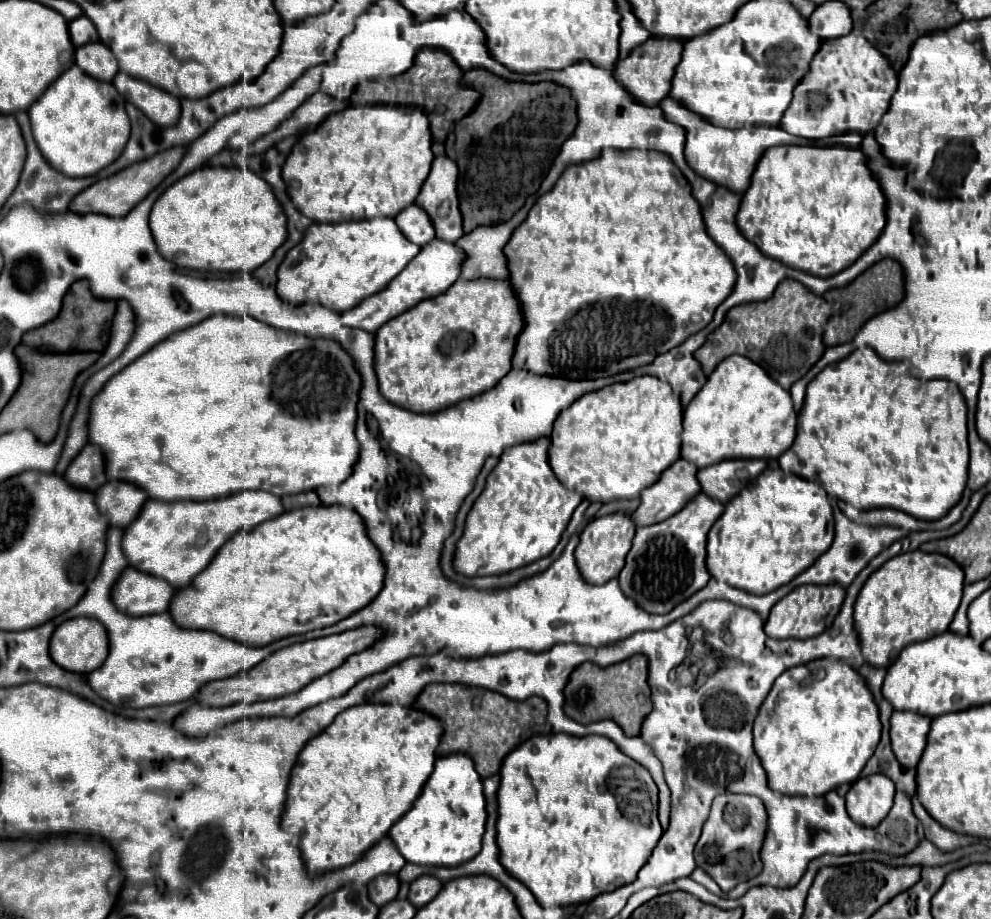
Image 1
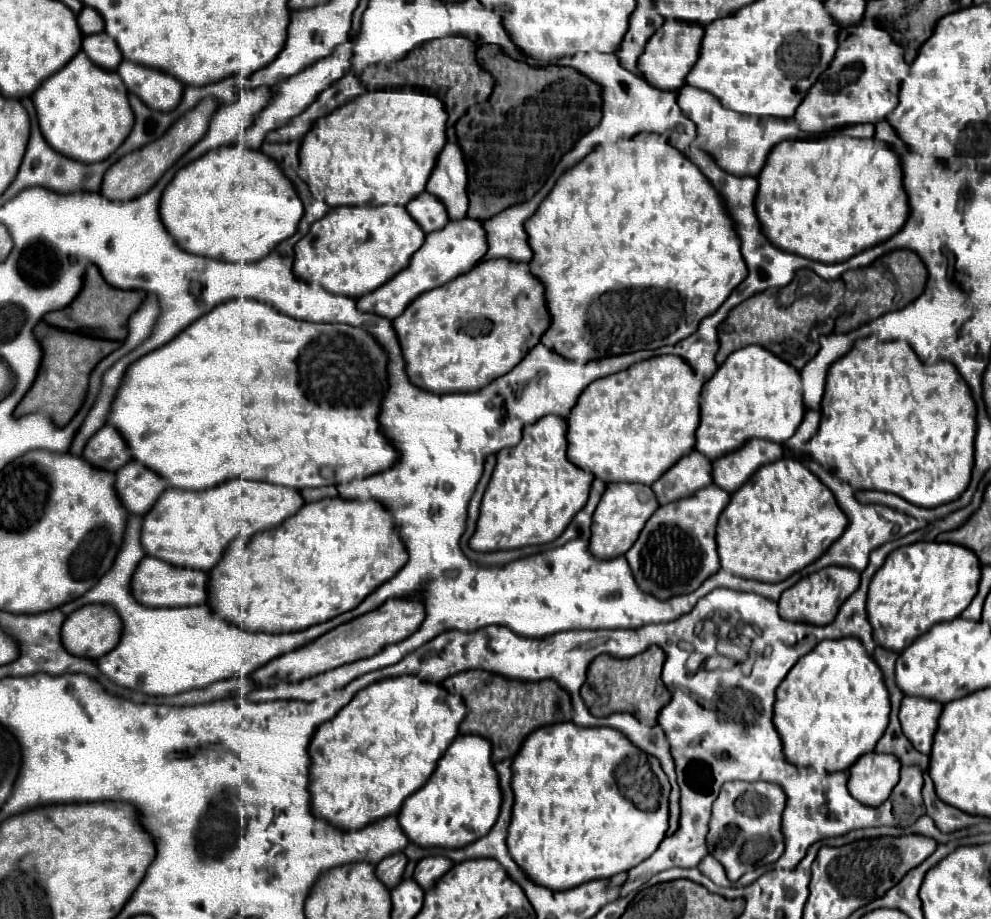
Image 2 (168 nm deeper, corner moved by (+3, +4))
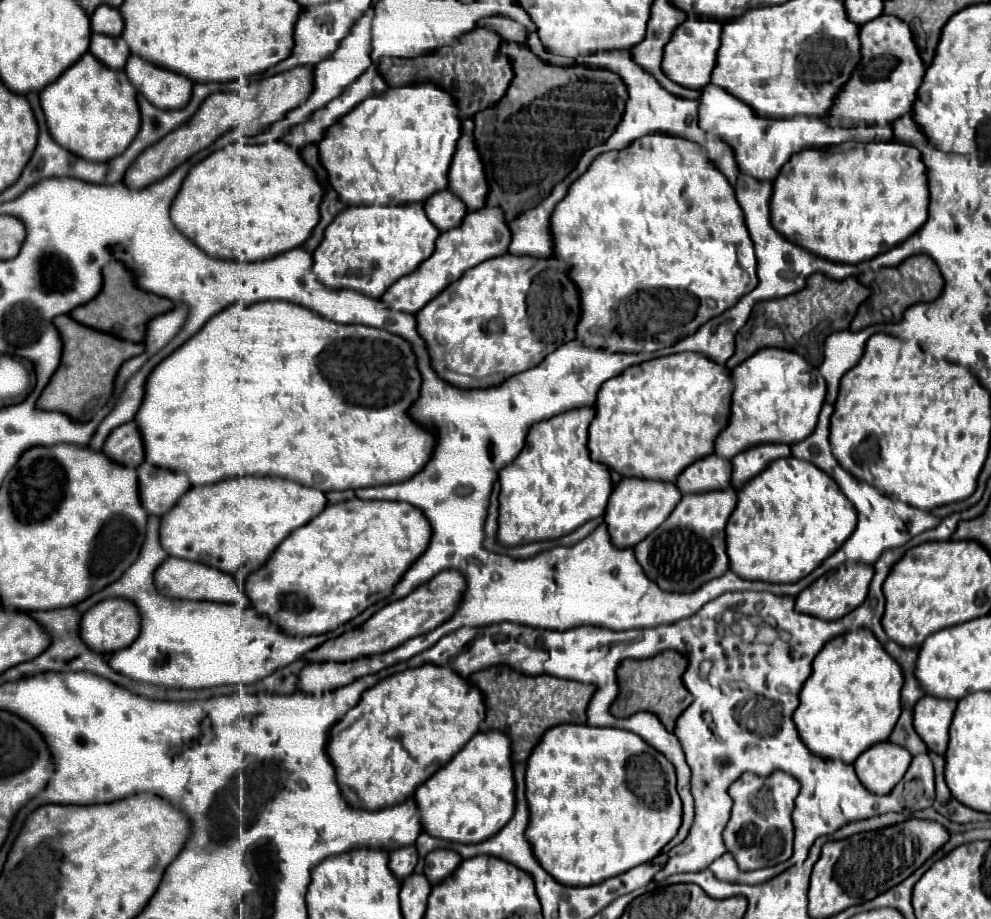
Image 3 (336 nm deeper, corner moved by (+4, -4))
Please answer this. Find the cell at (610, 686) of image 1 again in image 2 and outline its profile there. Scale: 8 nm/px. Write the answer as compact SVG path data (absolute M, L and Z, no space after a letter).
M657 645L629 659L599 655L589 667L587 683L581 689L581 697L589 707L589 711L597 717L621 711L635 715L639 721L647 725L657 725L659 711L667 705L667 701L671 701L671 693L661 679L663 663L665 663L665 653Z

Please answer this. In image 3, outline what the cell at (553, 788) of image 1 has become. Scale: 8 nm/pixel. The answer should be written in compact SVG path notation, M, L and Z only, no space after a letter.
M556 725L532 749L526 763L526 799L530 821L526 839L542 869L566 887L602 883L654 859L672 841L682 823L674 767L662 753L624 729Z

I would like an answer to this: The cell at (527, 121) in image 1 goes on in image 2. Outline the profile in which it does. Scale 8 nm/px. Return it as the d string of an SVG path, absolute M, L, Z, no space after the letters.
M481 45L477 49L479 63L495 77L493 95L485 105L471 107L455 125L457 141L465 153L465 161L469 167L469 217L485 221L487 217L495 217L503 209L511 205L529 201L553 173L559 159L601 121L601 87L591 81L587 75L571 69L571 67L531 67L525 61L511 59L499 45Z

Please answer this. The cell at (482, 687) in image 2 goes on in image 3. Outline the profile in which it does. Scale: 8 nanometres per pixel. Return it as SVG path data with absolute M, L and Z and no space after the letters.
M490 667L468 677L468 683L482 689L486 703L486 719L480 731L502 731L512 741L512 763L526 761L540 737L560 723L586 723L586 705L594 693L592 685L566 681L550 675L528 677L510 667Z

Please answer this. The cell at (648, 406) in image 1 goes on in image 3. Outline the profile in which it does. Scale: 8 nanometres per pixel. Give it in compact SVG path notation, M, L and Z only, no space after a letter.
M678 353L644 361L602 383L596 403L594 419L588 427L588 451L590 457L608 469L618 471L622 477L640 477L674 483L678 473L686 465L706 457L714 451L714 437L726 427L730 411L732 381L726 367L718 367L714 361L700 353Z

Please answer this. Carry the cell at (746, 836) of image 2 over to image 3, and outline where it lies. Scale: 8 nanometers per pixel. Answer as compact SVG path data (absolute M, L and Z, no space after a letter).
M776 771L770 777L754 777L752 773L744 773L736 783L730 785L728 793L732 797L732 811L722 839L726 845L726 853L736 859L740 871L774 867L792 857L794 827L790 813L794 809L798 791L798 781L782 771Z

